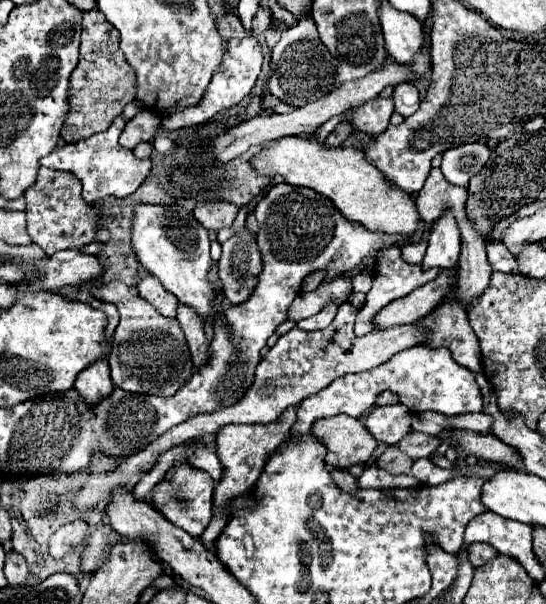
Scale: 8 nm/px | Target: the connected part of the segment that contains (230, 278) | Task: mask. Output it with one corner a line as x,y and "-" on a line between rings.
246,227
222,243
222,257
218,261
218,267
226,299
232,305
244,303
244,299
252,295
262,271
256,239
248,233

